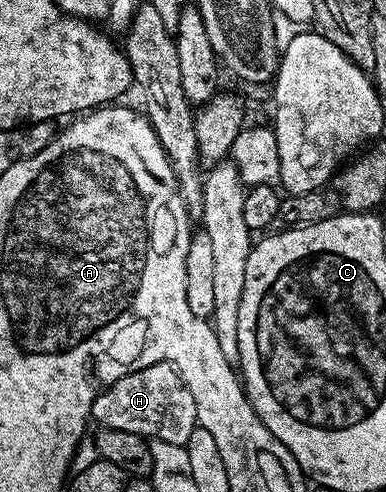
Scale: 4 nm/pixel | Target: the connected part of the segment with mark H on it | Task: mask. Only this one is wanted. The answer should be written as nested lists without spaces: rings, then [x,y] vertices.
[[[167,361],[134,371],[97,392],[90,417],[104,429],[126,431],[156,443],[181,447],[187,446],[188,436],[198,425],[196,404],[184,386],[184,378],[175,364]]]

